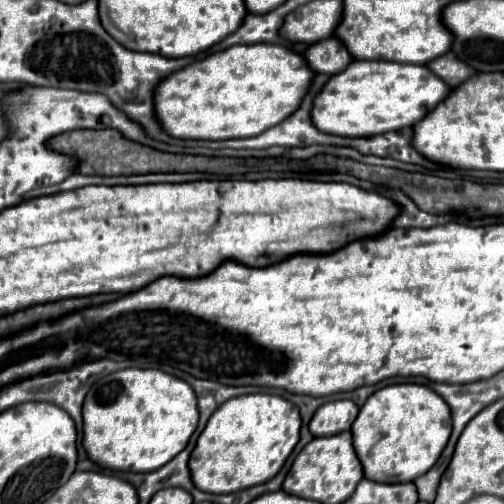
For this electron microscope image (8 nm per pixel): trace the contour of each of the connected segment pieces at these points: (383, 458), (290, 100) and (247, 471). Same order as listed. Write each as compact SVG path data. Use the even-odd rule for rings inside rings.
M392 384L374 392L352 426L354 448L368 480L414 482L440 458L452 434L452 416L444 398L424 384ZM370 428L378 434L370 434Z
M282 44L230 46L164 78L154 94L156 116L164 130L176 138L228 140L258 136L298 110L314 76L306 58Z
M248 394L230 398L208 420L194 452L190 474L202 492L238 492L278 474L300 440L300 412L286 398L274 394Z

